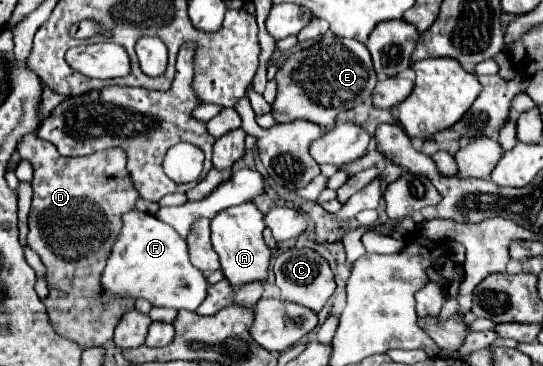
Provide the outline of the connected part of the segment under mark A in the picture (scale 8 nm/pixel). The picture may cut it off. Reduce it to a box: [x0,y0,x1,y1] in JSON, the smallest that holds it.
[211,202,271,286]

